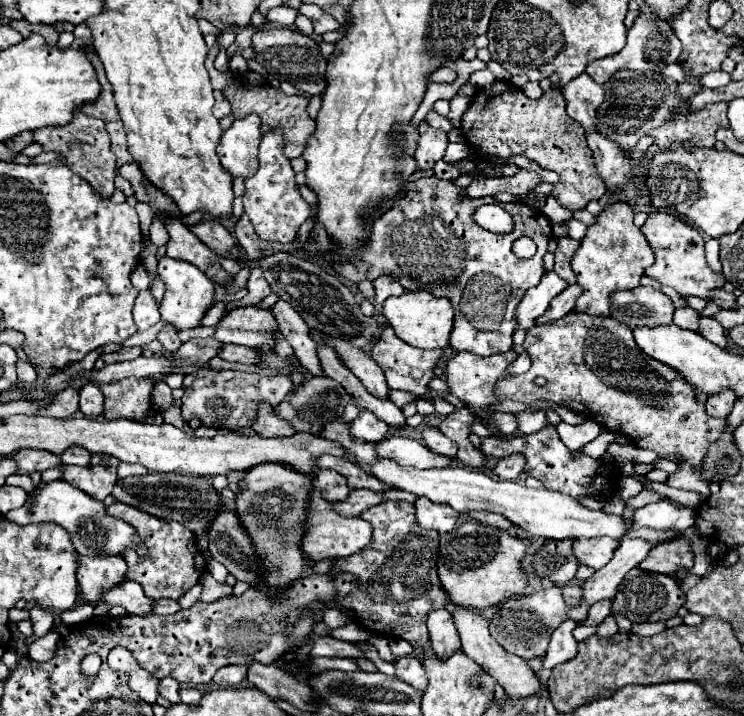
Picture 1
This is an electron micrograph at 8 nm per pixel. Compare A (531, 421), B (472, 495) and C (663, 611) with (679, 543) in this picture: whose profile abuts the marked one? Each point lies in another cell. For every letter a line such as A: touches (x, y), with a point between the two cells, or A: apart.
A: apart
B: touches (665, 542)
C: touches (655, 572)

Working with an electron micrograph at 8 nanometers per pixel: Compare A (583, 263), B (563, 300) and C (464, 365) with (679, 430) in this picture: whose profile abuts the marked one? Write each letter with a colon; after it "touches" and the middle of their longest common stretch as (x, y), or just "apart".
A: touches (595, 316)
B: touches (556, 318)
C: touches (494, 387)

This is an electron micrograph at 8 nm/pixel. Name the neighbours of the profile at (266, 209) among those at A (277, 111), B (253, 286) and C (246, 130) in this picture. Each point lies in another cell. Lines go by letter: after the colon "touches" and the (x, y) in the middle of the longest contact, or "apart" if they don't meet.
A: touches (283, 138)
B: apart
C: touches (257, 158)

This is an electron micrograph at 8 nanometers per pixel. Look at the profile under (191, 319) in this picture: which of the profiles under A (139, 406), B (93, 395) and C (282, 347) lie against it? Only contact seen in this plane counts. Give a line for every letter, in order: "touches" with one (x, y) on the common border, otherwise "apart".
A: apart
B: apart
C: apart

